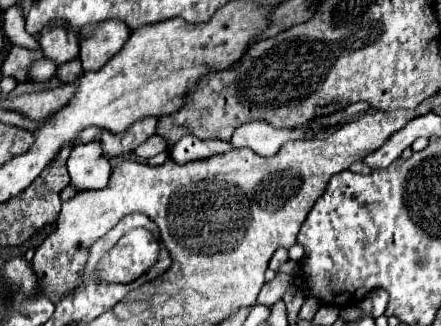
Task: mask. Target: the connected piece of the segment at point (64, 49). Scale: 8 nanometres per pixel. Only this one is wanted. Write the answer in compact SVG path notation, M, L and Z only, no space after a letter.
M62 25L60 27L46 27L42 31L40 47L42 47L44 57L62 65L62 63L68 63L78 57L80 39L74 35L74 29L66 29L66 25L64 27Z

